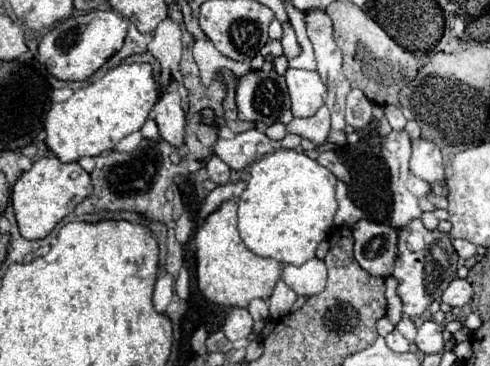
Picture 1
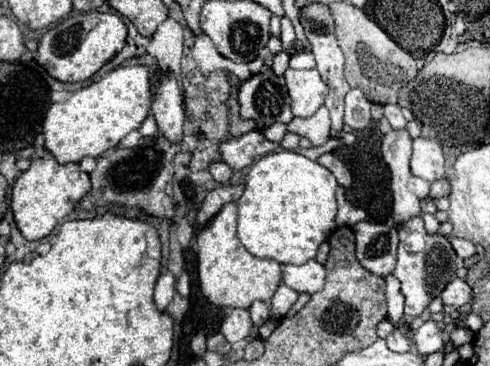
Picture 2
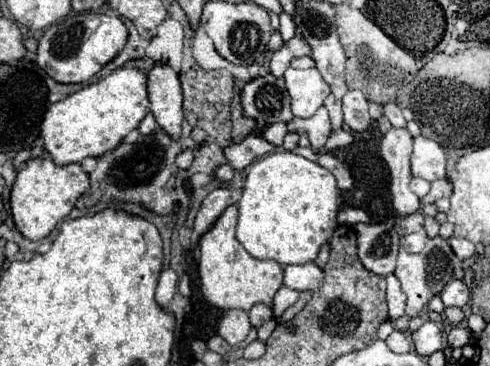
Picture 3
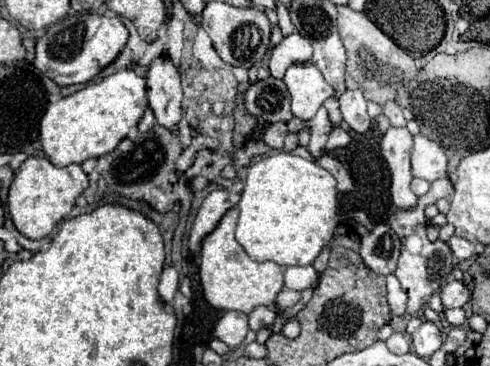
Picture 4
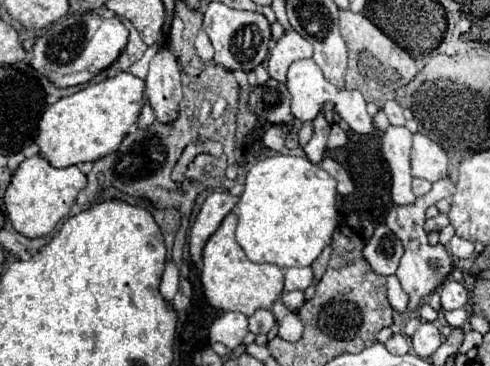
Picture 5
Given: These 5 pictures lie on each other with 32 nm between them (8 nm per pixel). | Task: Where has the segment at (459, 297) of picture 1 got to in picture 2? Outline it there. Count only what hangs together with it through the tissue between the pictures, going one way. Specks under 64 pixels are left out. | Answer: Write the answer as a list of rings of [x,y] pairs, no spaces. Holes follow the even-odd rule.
[[[454,278],[454,280],[444,288],[444,292],[442,292],[440,298],[442,298],[444,304],[454,306],[454,308],[460,308],[460,306],[464,306],[464,304],[470,302],[470,298],[472,298],[472,288],[470,288],[464,280]]]

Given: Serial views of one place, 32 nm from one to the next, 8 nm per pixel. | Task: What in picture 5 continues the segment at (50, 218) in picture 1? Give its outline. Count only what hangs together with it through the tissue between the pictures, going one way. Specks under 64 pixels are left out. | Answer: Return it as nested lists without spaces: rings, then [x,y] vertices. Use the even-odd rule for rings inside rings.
[[[42,156],[26,158],[20,168],[14,172],[10,186],[4,194],[4,204],[8,218],[16,232],[24,234],[26,238],[42,238],[54,230],[54,226],[68,216],[78,192],[86,188],[86,176],[80,172],[78,166],[68,168],[54,168]]]

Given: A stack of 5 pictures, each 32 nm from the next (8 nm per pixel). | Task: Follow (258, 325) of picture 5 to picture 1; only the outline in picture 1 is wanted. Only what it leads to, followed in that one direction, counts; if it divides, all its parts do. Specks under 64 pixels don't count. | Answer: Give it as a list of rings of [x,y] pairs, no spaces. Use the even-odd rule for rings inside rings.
[[[260,298],[252,300],[248,304],[248,312],[252,314],[254,320],[268,320],[268,304],[266,304],[266,300],[260,300]]]

